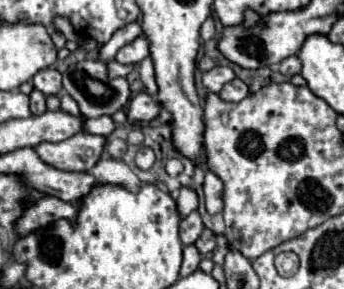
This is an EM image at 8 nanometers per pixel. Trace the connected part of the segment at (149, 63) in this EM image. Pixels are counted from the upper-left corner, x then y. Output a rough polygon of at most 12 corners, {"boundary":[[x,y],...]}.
{"boundary":[[145,58],[139,64],[141,82],[151,96],[157,94],[153,60]]}

